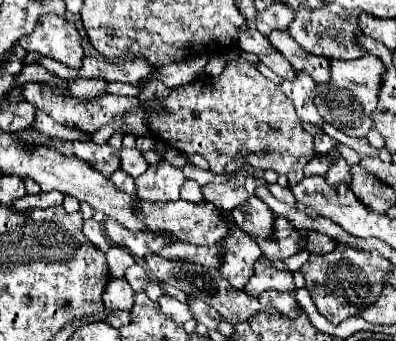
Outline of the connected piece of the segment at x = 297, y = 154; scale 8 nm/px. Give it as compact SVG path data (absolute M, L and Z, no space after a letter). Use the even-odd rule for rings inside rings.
M235 58L233 62L229 62L219 78L203 76L185 86L173 88L169 98L165 98L161 104L167 108L167 112L153 112L149 115L151 133L185 154L201 154L209 162L209 170L213 174L223 174L231 160L241 158L249 162L253 168L273 170L285 176L289 186L297 186L303 180L305 162L311 160L309 154L315 152L313 136L305 134L303 122L297 118L289 98L285 100L285 96L277 90L277 84L259 74L255 66L243 58Z

